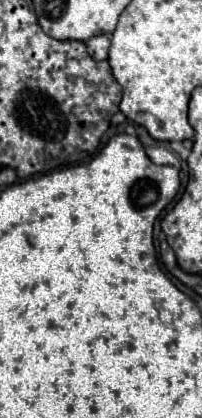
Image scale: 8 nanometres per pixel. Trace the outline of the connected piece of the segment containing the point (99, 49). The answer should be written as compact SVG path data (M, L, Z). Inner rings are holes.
M107 34L93 36L91 40L87 40L87 50L89 50L89 56L91 56L93 60L107 60L109 44L111 44L111 38L109 38Z

